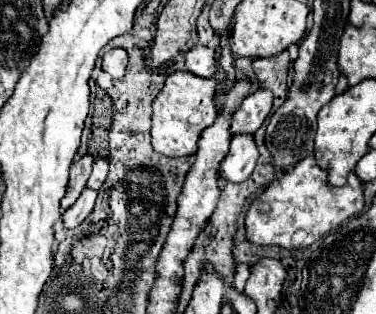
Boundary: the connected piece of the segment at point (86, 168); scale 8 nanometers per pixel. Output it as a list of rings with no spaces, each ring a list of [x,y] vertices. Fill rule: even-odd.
[[[84,155],[84,157],[76,157],[72,167],[70,167],[70,175],[68,175],[68,187],[66,187],[66,195],[60,201],[60,207],[66,211],[68,207],[74,205],[74,201],[80,197],[82,189],[86,187],[88,175],[92,171],[92,155]]]

